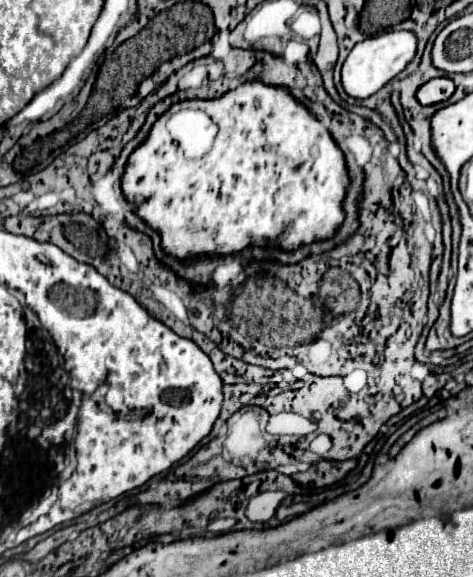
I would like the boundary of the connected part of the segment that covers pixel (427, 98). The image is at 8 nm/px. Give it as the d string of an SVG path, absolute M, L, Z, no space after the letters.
M437 77L427 81L419 91L417 91L417 101L421 105L435 105L447 101L455 91L455 83L447 77Z

